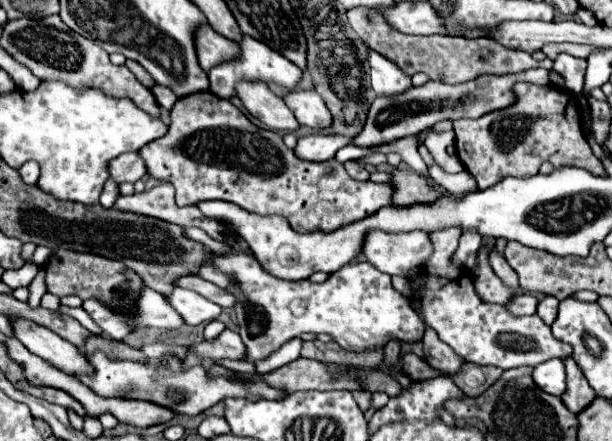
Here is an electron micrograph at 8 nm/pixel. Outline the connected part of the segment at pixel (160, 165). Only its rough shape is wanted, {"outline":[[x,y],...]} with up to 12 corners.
{"outline":[[211,92],[137,150],[177,204],[333,232],[393,202]]}

